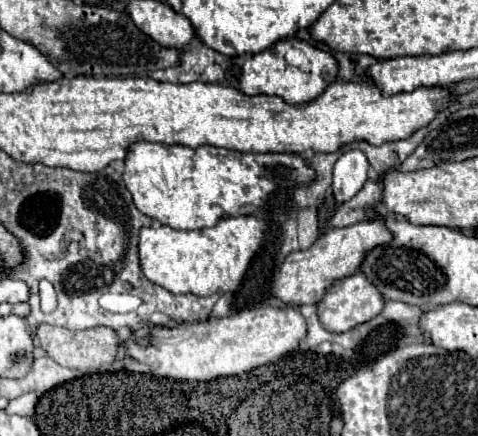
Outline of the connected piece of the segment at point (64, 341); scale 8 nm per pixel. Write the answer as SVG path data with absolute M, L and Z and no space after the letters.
M44 323L34 329L34 337L38 345L46 351L46 355L54 359L58 365L68 367L68 369L78 369L78 371L96 371L96 373L104 371L110 363L116 361L118 345L120 345L120 337L110 327L92 327L84 331L70 331L64 327L54 327L54 325Z

